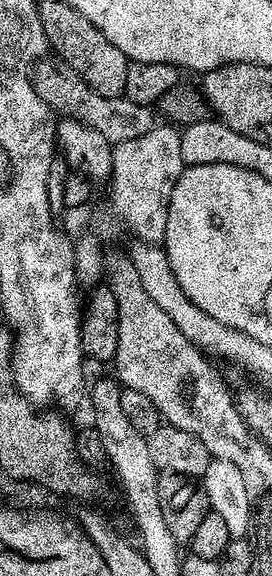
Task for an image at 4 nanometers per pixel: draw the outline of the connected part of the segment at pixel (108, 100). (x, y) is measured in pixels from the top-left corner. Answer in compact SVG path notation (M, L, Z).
M46 55L35 61L29 79L34 84L36 95L40 95L40 99L55 114L71 117L92 127L92 131L100 131L100 135L104 135L104 139L108 139L111 146L124 143L128 139L136 139L156 128L156 113L151 106L132 103L125 95L96 95L96 91L92 91L92 87L88 87L88 83L84 83L84 79L80 79L80 75L76 75L76 71L68 67L68 63L59 61L57 56Z

